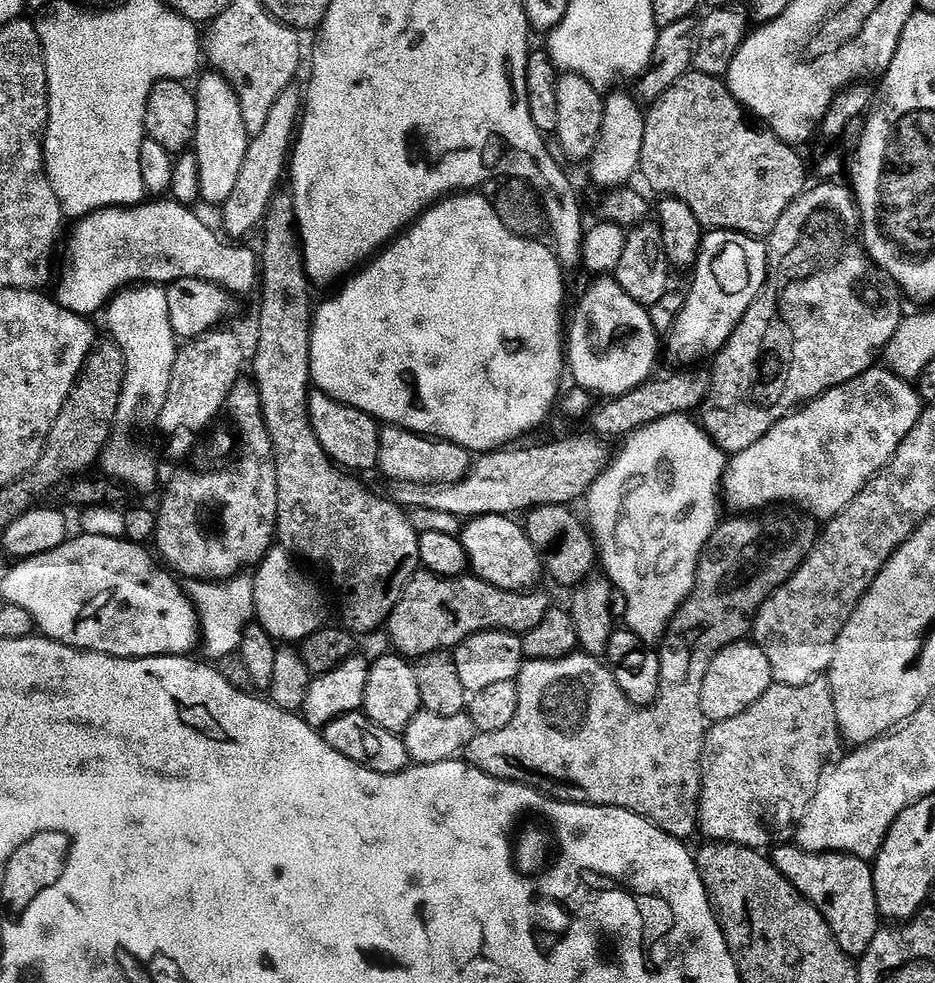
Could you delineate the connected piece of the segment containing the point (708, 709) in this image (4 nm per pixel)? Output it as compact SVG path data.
M748 638L734 642L714 657L710 670L706 670L706 678L702 678L702 714L709 722L738 718L738 714L750 710L773 683L770 661L760 647Z

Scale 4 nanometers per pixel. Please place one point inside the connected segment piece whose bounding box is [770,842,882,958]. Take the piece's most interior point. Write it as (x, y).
(841, 887)

